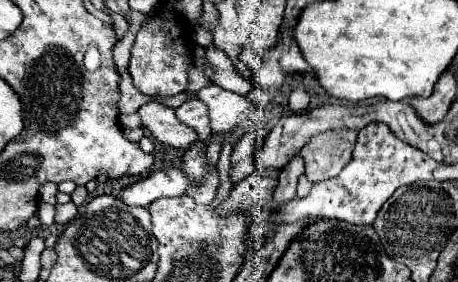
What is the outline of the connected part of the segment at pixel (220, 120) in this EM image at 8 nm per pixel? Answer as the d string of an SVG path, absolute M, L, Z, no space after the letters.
M217 84L201 88L197 98L209 106L209 118L213 132L231 132L239 122L247 118L249 102L245 96L229 92Z

